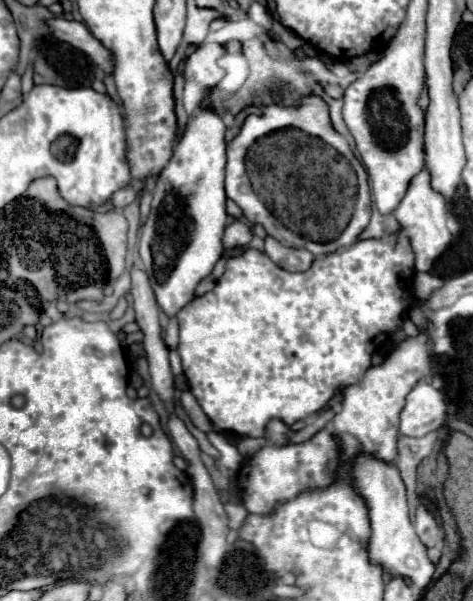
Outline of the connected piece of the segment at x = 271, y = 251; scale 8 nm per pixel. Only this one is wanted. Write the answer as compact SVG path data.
M267 237L265 239L265 253L267 257L281 269L297 273L297 271L305 271L309 269L309 265L313 265L315 255L309 253L307 249L291 249L281 245L277 239Z

